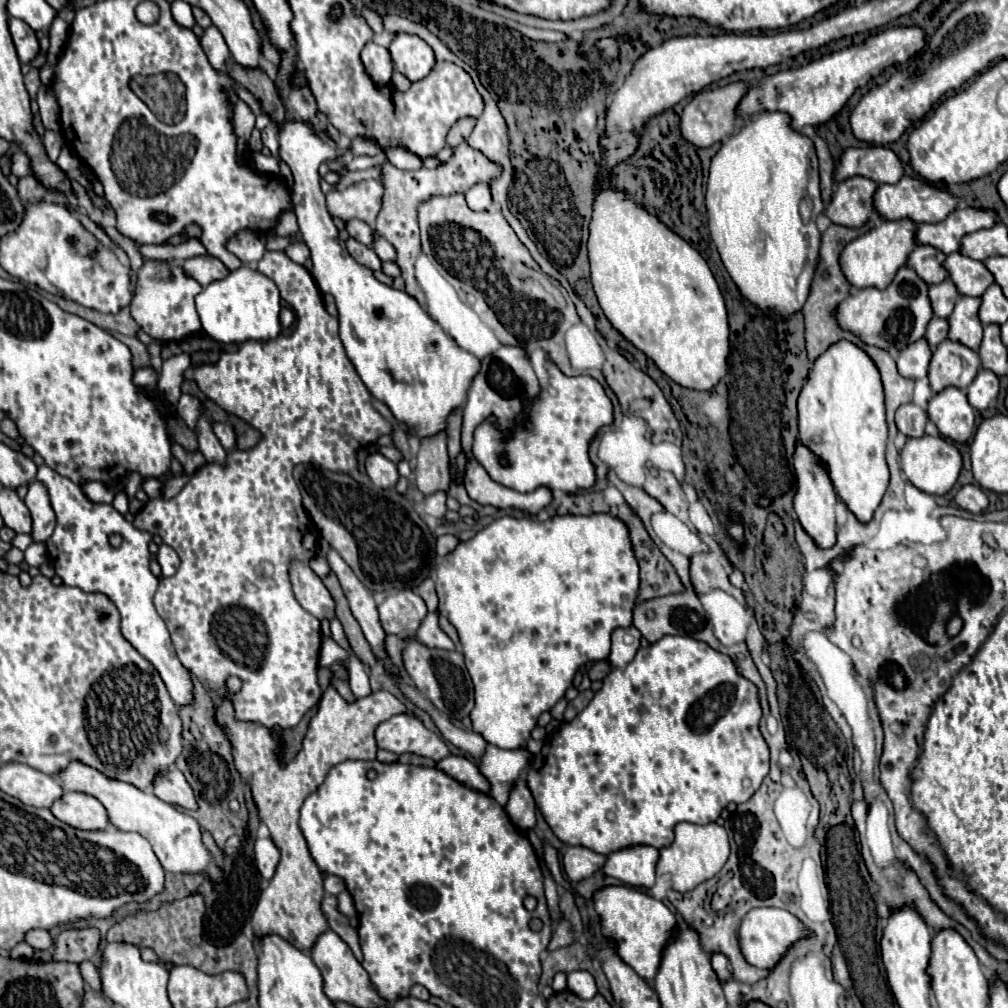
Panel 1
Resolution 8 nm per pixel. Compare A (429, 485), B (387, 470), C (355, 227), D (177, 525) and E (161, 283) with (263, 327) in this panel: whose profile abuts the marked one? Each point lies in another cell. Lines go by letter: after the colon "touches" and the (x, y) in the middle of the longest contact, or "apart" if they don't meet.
A: apart
B: apart
C: apart
D: touches (269, 279)
E: touches (196, 310)

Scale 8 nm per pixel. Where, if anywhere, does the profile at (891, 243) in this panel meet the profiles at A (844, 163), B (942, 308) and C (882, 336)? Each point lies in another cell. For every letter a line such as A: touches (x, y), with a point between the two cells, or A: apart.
A: apart
B: apart
C: touches (884, 287)

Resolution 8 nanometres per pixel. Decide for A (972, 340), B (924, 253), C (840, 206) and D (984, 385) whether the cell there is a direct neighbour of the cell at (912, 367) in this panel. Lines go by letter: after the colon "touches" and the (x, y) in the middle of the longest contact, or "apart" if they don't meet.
A: apart
B: apart
C: apart
D: apart

